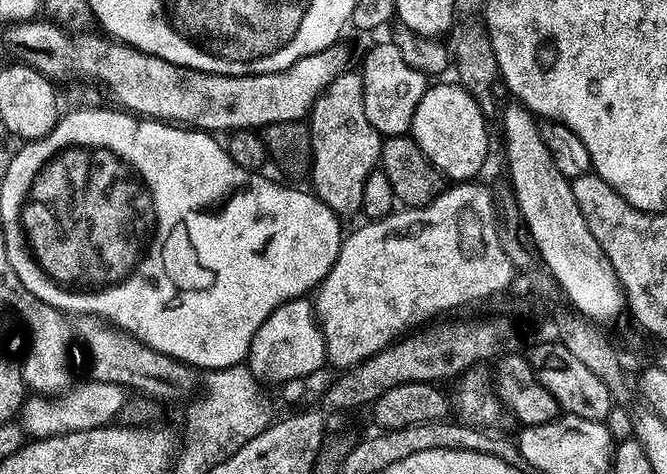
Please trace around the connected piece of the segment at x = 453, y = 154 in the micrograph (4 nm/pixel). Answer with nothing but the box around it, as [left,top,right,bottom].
[410,83,488,182]

